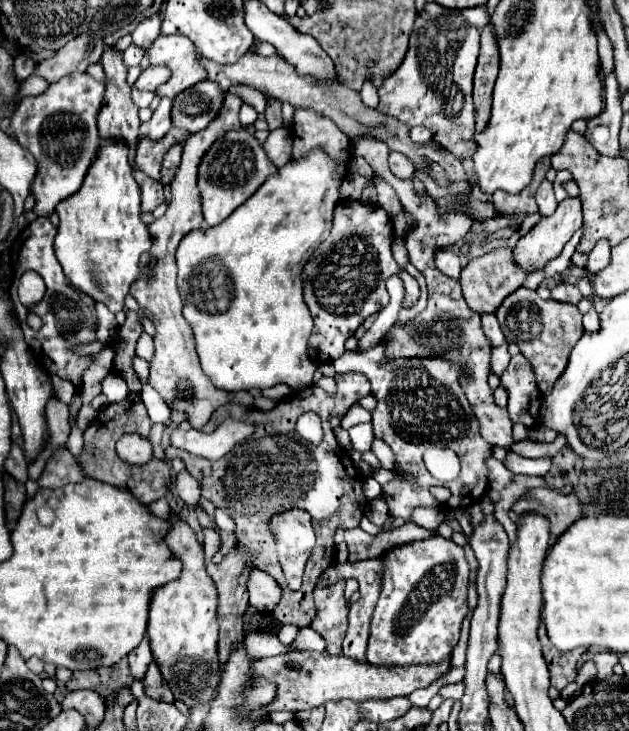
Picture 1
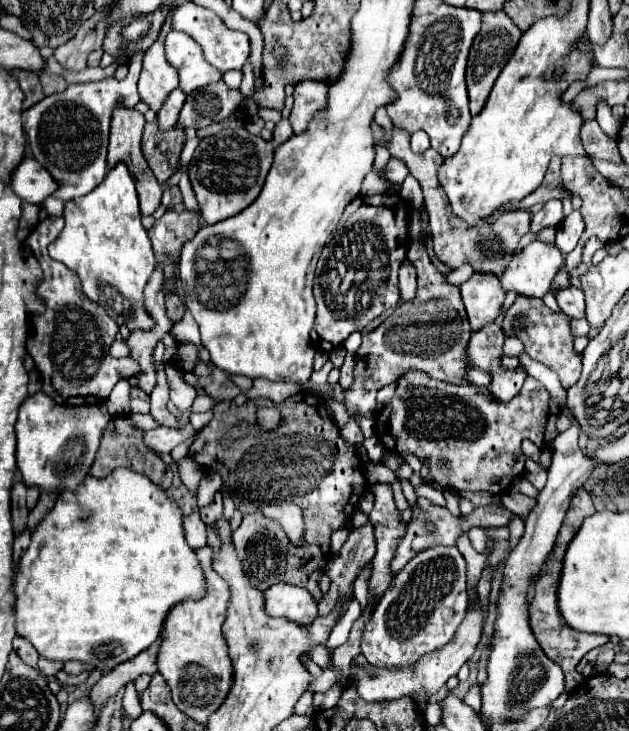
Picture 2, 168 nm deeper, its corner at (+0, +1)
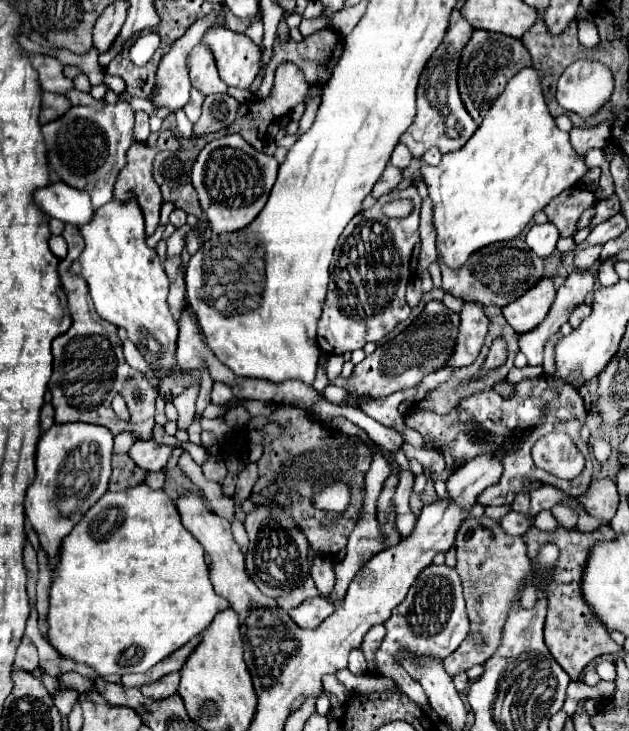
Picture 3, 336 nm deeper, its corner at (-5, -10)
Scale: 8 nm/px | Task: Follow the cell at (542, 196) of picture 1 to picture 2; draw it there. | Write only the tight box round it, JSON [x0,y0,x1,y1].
[530,199,564,231]

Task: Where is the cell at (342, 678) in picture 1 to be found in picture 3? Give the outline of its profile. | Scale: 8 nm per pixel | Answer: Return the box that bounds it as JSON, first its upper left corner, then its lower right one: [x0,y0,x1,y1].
[445,516,539,676]

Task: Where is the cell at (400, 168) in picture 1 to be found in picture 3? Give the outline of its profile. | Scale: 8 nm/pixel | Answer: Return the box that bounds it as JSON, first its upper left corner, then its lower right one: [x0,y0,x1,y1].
[371,164,403,198]

